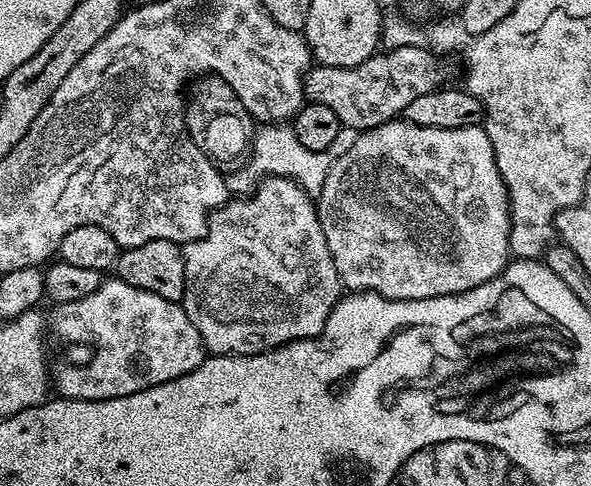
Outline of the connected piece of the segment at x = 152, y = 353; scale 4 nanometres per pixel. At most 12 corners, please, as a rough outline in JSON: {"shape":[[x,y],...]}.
{"shape":[[103,278],[57,304],[94,350],[53,372],[63,399],[164,385],[208,355],[181,302]]}

